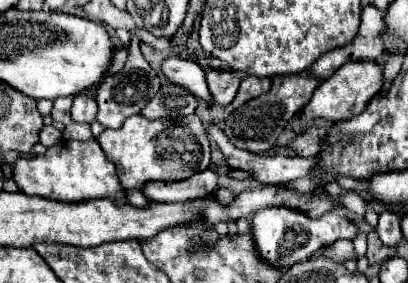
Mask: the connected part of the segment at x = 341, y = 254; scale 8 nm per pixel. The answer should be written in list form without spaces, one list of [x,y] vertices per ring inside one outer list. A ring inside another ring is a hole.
[[[349,239],[335,241],[327,251],[317,251],[313,257],[329,257],[329,259],[335,259],[337,263],[343,263],[347,257],[357,259],[357,255],[353,251],[353,241],[349,241]]]

